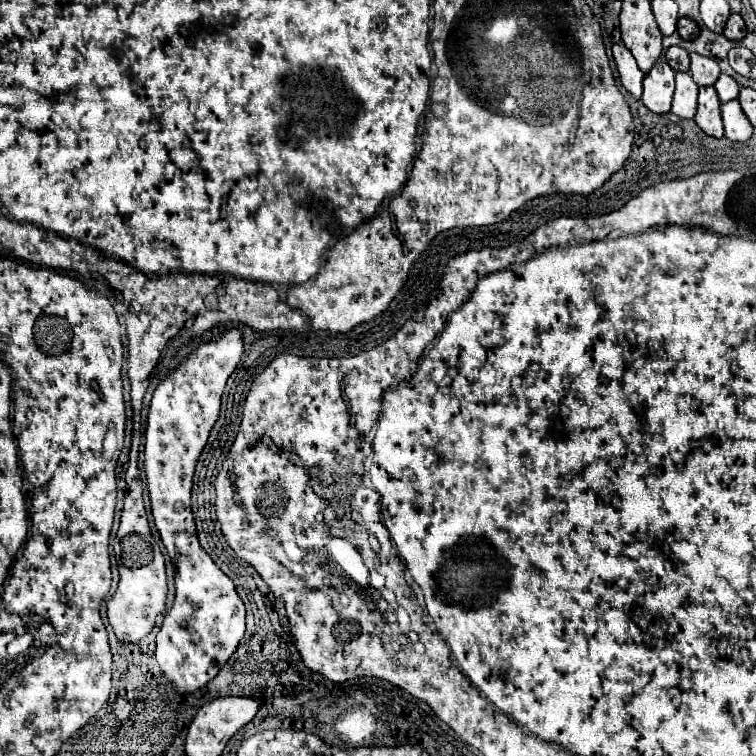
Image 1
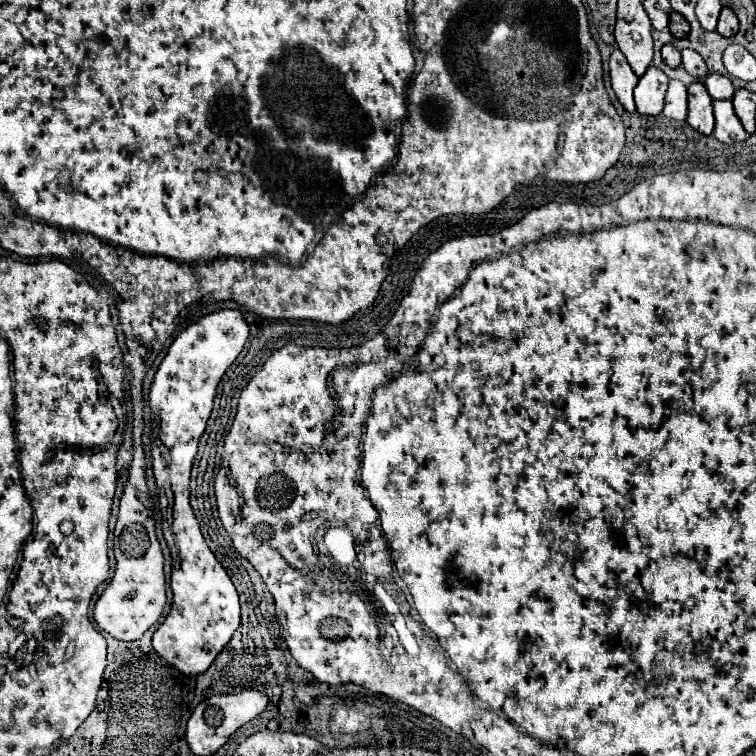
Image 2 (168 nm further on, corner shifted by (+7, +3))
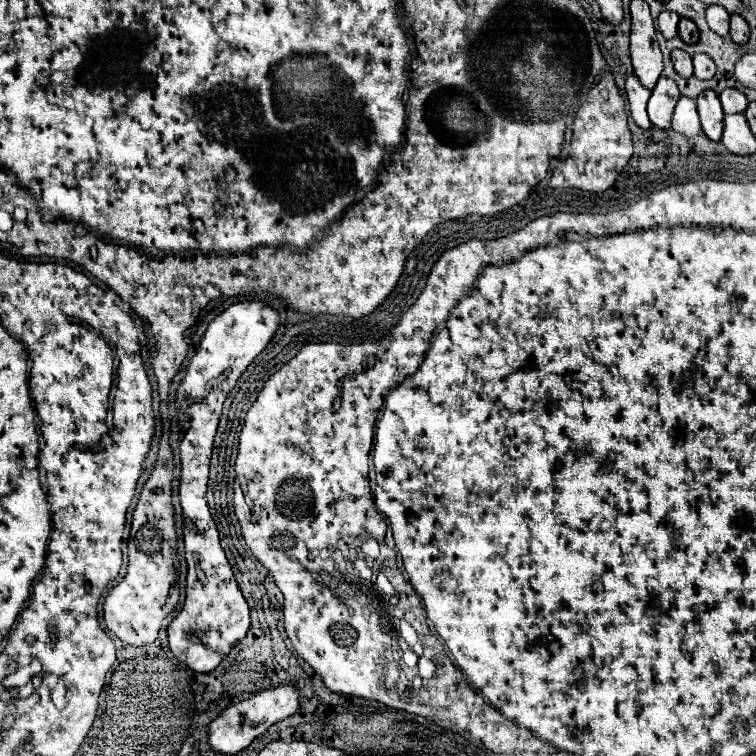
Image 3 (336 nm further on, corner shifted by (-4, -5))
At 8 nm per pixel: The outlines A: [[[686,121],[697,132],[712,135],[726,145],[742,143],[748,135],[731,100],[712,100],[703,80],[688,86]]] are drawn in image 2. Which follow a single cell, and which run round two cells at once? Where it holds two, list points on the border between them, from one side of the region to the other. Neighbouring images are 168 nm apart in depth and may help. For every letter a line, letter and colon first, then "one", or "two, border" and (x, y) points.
A: two, border (714, 101), (712, 103), (714, 120), (712, 134)

